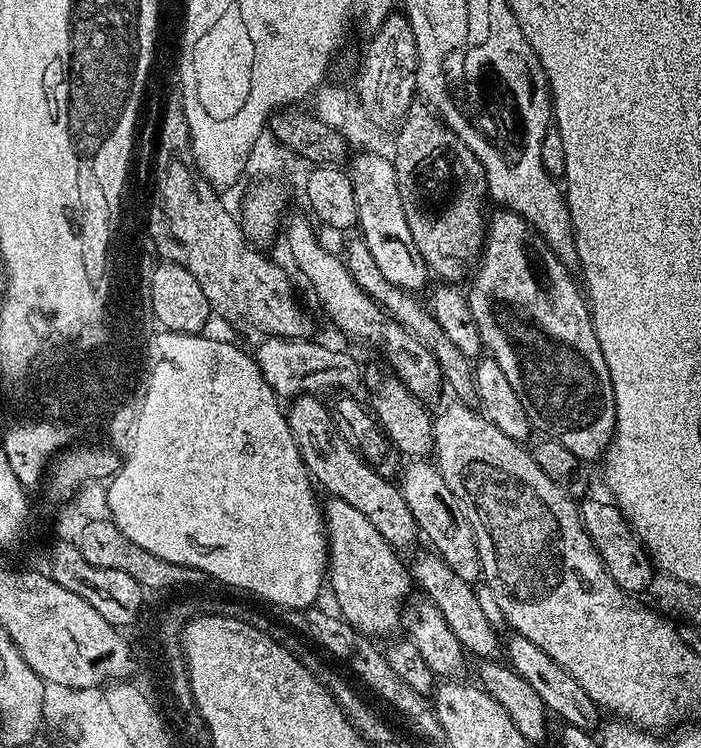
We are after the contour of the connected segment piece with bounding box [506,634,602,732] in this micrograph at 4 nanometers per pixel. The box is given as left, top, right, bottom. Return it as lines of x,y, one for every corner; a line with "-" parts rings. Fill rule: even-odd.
515,634
509,635
509,637
509,640
508,638
506,640
507,663
512,671
522,678
526,678
526,682
530,682
530,687
538,693
538,698
542,698
545,709
551,715
553,712
558,719
564,720
560,722
569,728
581,728
583,732
592,732
595,724
601,723
602,712
596,707
590,694
586,694
586,690
582,690
582,686
578,686
574,674
562,670
562,666
558,666
558,662
554,662
554,658
550,658
550,654
546,654
546,650
534,646
534,642
530,642
530,638

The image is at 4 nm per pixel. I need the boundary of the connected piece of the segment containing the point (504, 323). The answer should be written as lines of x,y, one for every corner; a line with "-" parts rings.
496,211
500,212
493,216
491,213
487,221
482,259
466,288
478,334
482,334
487,355
502,366
510,386
514,386
514,394
522,398
533,429
549,440
562,442
579,460
599,461
616,435
616,399
602,346
598,346
598,334
594,334
590,305
577,277
568,273
569,265
541,238
532,223
516,212

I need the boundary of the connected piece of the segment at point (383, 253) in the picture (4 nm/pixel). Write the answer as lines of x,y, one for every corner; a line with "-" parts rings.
360,152
351,157
350,175
354,186
354,202
358,206
359,235
366,242
378,270
382,270
387,280
394,286
409,290
420,290
430,280
428,265
422,254
408,239
410,225
406,222
406,210
402,210
402,194
398,194
398,174
391,159
376,152

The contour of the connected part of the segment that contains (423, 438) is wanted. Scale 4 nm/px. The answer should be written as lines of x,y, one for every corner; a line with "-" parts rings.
381,361
378,362
372,362
368,366
366,364
362,370
362,384
368,390
367,399
373,415
401,455
410,454
414,458
429,455
435,449
431,413
428,414
423,406
425,403
413,395
395,372

